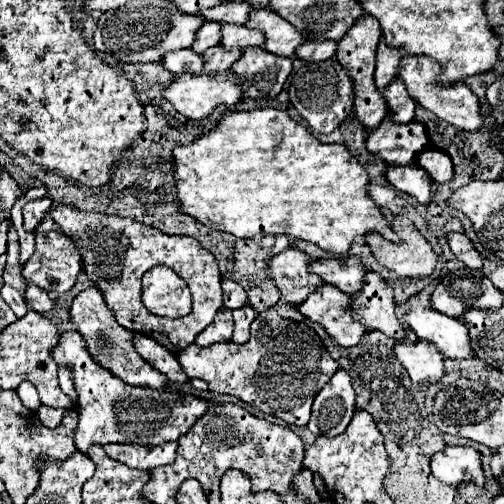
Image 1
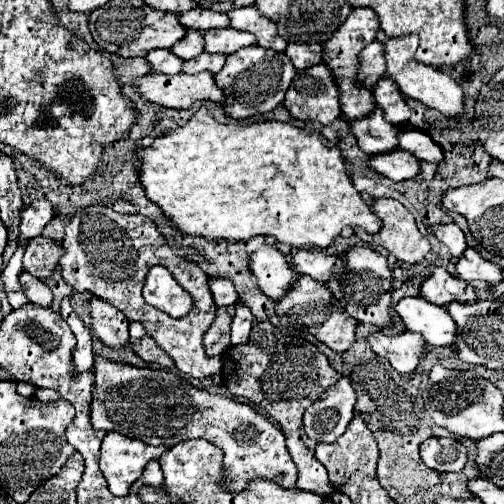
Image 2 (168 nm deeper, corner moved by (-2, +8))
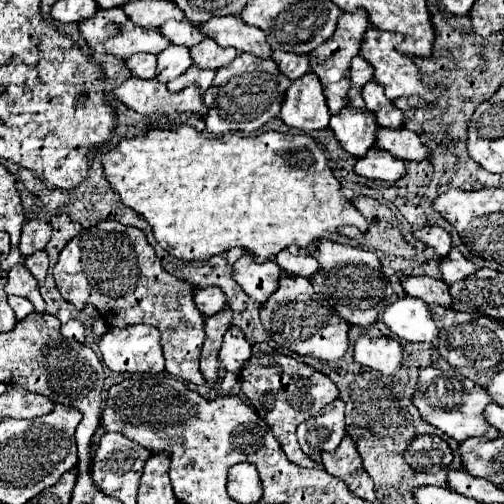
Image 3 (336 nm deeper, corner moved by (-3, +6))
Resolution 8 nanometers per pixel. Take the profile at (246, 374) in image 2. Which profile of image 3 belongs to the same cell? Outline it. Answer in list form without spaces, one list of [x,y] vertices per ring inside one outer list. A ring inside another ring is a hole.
[[[256,342],[252,346],[250,360],[244,364],[240,372],[240,388],[242,394],[250,400],[250,404],[256,408],[260,418],[272,428],[288,460],[304,468],[316,468],[318,462],[314,462],[300,450],[296,440],[296,428],[300,422],[316,416],[318,410],[322,410],[322,406],[336,400],[338,386],[326,374],[312,370],[312,366],[298,362],[292,356],[280,354],[266,342]]]

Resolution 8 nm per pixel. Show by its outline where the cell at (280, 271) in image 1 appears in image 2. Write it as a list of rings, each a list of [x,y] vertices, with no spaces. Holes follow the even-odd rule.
[[[261,246],[249,254],[249,268],[259,290],[271,300],[281,300],[297,276],[289,264],[289,256],[273,246]]]

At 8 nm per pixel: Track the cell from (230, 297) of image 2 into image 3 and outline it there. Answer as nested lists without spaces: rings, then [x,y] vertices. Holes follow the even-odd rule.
[[[216,286],[196,290],[196,306],[200,306],[200,312],[204,312],[204,316],[212,316],[226,308],[226,294]]]

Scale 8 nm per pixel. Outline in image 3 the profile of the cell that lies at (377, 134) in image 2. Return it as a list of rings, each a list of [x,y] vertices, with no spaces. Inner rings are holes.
[[[344,108],[340,114],[332,114],[330,128],[342,142],[342,148],[356,158],[362,158],[376,144],[376,116],[370,110]]]

